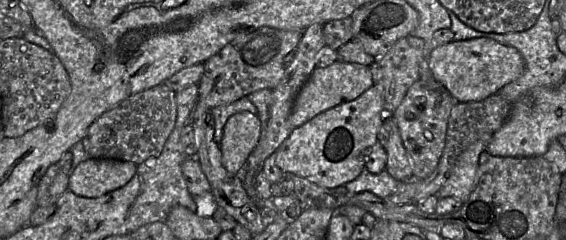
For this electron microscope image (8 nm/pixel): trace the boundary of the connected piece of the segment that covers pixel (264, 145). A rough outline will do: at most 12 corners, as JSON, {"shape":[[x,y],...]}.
{"shape":[[323,25],[302,31],[284,77],[270,116],[237,173],[263,216],[255,177],[289,136],[295,98],[316,68]]}

